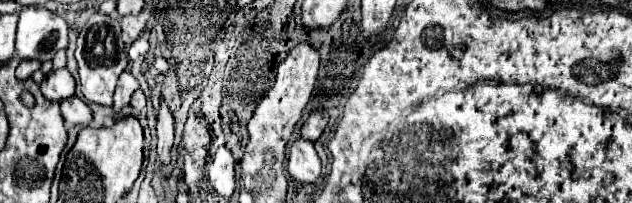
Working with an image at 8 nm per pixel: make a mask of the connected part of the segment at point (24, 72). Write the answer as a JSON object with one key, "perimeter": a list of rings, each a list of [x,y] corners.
{"perimeter":[[[20,60],[20,64],[18,64],[18,68],[16,68],[16,74],[20,76],[20,78],[30,78],[32,76],[32,72],[34,70],[38,70],[40,68],[40,62],[38,60]]]}

